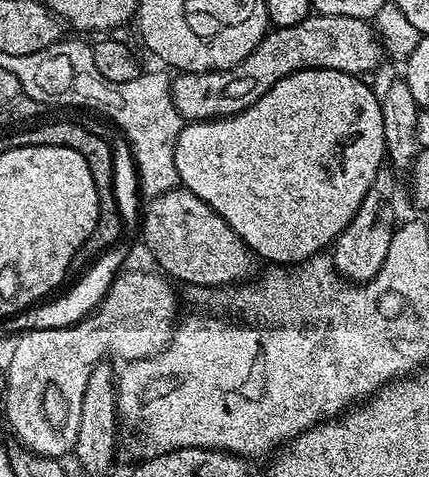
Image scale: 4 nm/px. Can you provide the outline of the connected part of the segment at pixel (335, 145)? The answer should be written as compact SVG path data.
M304 68L302 72L291 74L287 78L283 78L279 82L275 82L275 86L271 86L271 90L267 94L263 94L263 98L259 98L259 102L255 102L255 106L251 106L247 110L243 110L234 116L227 116L224 120L199 120L189 122L182 127L181 133L177 135L177 145L175 146L175 170L180 187L185 188L191 194L195 194L195 198L203 198L203 202L207 202L207 206L211 206L211 210L215 210L215 214L219 214L229 223L231 230L235 230L235 234L239 234L242 242L249 247L249 251L254 257L261 256L273 266L296 266L302 264L305 260L310 260L312 256L324 253L326 249L336 240L337 235L351 222L351 218L355 218L355 212L359 210L359 204L363 202L363 196L367 194L367 190L371 190L371 182L375 182L375 174L383 167L387 160L385 151L385 135L383 134L383 114L381 113L381 102L378 93L373 93L367 85L364 84L364 79L352 76L346 72L339 70L327 70L326 68Z

